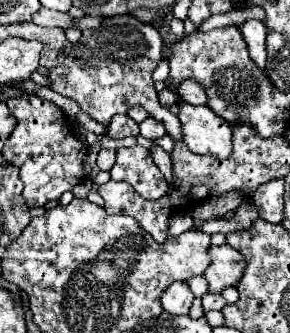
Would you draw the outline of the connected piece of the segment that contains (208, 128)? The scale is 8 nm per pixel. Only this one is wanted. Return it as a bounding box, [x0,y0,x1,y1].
[179,103,231,159]

